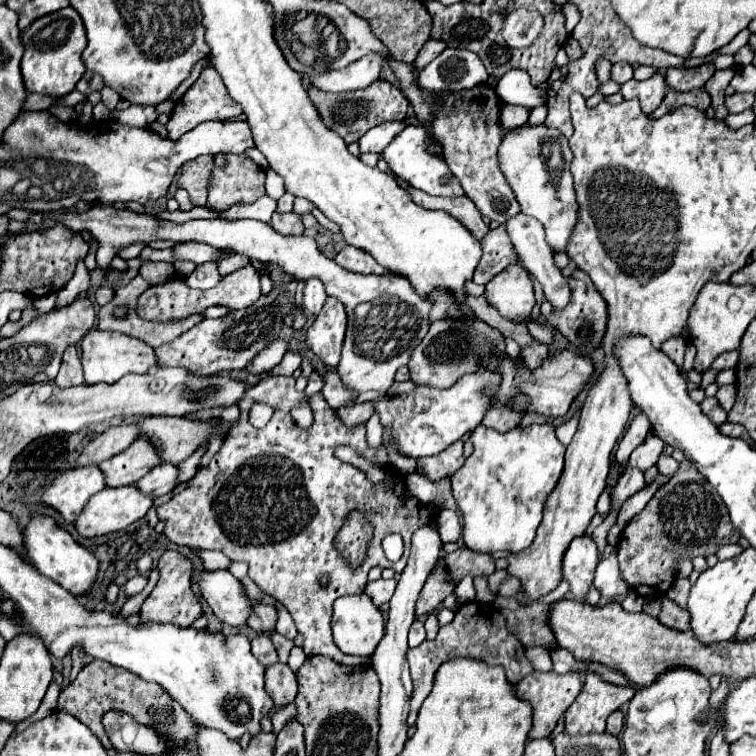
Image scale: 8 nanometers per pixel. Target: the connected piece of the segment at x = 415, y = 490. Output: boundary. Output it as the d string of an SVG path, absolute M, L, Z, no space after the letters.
M411 473L405 477L407 489L423 503L435 503L441 505L441 509L453 509L459 513L459 507L451 495L451 481L449 479L439 479L439 481L427 481L425 477Z

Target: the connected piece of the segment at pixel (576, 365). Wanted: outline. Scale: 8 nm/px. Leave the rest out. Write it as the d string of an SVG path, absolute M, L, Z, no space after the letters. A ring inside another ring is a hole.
M563 351L557 353L553 357L547 357L545 363L537 369L537 371L529 371L527 367L517 367L509 357L501 359L501 363L491 363L489 369L499 371L503 375L503 383L501 389L495 393L495 401L507 405L507 399L511 399L517 389L523 391L529 397L529 411L537 411L541 415L565 415L571 401L575 399L575 395L583 389L583 385L587 383L589 375L593 373L593 363L589 359L583 359L579 355L575 355L573 351Z

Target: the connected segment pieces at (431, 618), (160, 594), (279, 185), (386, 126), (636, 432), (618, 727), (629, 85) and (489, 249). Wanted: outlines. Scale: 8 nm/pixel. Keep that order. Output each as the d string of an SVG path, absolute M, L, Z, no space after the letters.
M435 613L429 614L424 623L424 626L426 630L426 638L433 640L437 636L440 628L437 615Z
M167 549L159 559L159 567L161 567L161 579L157 581L157 585L153 587L149 597L143 601L143 607L139 611L141 621L145 621L145 623L149 623L149 621L173 623L177 627L191 627L191 623L203 615L201 601L193 595L193 589L191 589L193 561L173 549Z
M271 168L265 170L265 190L267 195L278 200L285 193L284 182L281 176L272 171L273 170Z
M401 121L401 123L381 123L373 129L369 129L361 141L359 141L359 147L361 147L361 153L365 151L371 151L371 153L381 153L385 151L387 143L393 141L393 137L397 137L397 133L407 125L407 121Z
M641 411L641 413L631 421L631 425L627 427L627 431L625 431L625 435L623 435L623 439L621 439L619 447L617 447L615 459L625 465L627 459L629 459L629 455L631 455L631 451L647 437L649 431L651 431L651 423L649 423L649 419L645 417L645 413Z
M613 711L613 713L609 715L609 719L607 719L607 731L609 731L611 735L619 735L619 733L623 731L623 719L625 719L623 711Z
M655 73L645 81L631 79L621 85L621 95L625 99L639 99L641 109L645 113L651 113L655 107L659 107L665 93L667 93L667 87L665 87L665 77L661 73Z
M505 225L491 229L485 235L485 239L481 239L481 247L483 247L483 257L473 275L473 281L477 285L485 285L493 275L503 271L509 263L517 263L513 245L505 233Z

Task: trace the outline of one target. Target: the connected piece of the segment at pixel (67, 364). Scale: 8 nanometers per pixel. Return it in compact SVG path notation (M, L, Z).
M69 345L65 355L63 355L63 363L59 369L59 375L55 377L55 383L59 387L73 387L73 385L81 385L83 383L83 367L81 367L81 359L77 353L75 345Z

